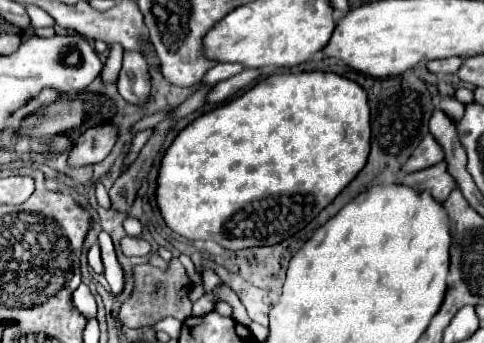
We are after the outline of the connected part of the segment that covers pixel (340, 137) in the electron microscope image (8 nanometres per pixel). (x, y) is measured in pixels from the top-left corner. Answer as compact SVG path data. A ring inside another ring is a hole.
M298 72L298 74L274 74L258 81L254 88L244 92L242 96L234 98L228 104L222 104L202 116L198 116L194 122L190 122L170 144L166 154L162 156L160 172L158 172L158 186L156 186L156 204L160 208L160 214L164 222L180 236L188 240L214 240L226 250L244 250L254 246L274 246L282 240L294 236L298 230L302 230L308 222L312 222L320 210L324 210L338 194L352 182L352 178L364 168L364 162L368 158L370 150L370 108L368 98L362 86L356 82L332 74L332 72Z

